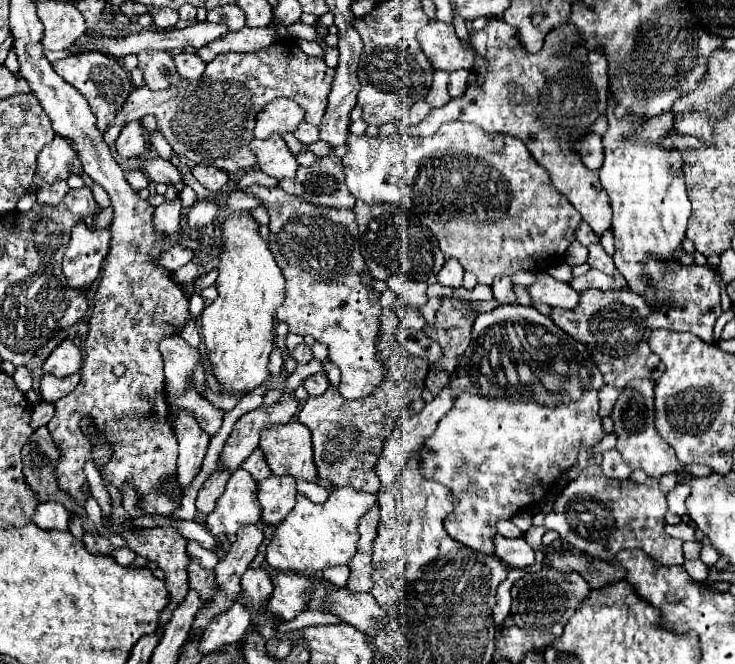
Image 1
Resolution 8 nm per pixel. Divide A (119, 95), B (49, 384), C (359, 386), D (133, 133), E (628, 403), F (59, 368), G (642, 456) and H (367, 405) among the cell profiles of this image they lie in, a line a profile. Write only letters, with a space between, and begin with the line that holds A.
A
B
C
D
E G
F
H

